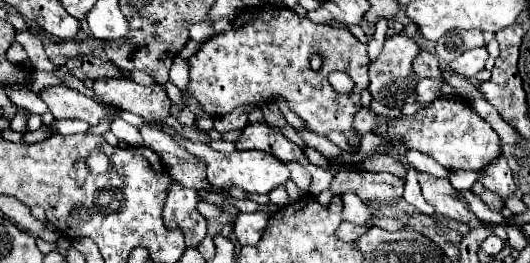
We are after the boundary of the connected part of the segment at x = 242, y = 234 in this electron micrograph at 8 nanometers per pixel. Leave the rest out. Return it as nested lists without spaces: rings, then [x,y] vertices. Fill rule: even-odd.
[[[239,213],[233,227],[237,243],[241,247],[257,245],[257,241],[261,239],[261,233],[265,231],[265,225],[267,225],[265,213]]]

